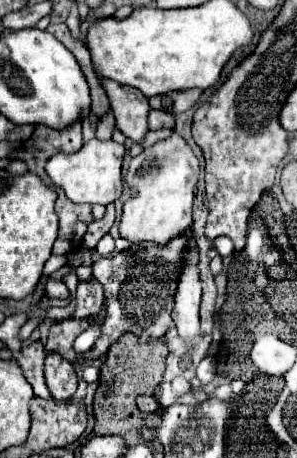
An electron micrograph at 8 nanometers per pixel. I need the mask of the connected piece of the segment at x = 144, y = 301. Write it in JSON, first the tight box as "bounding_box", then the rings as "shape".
{"bounding_box":[44,237,186,363],"shape":[[[176,237],[166,247],[144,243],[140,247],[132,247],[130,251],[118,253],[114,257],[98,259],[94,263],[94,277],[102,281],[104,297],[106,297],[106,315],[102,321],[102,333],[98,341],[88,351],[76,353],[74,340],[94,321],[92,319],[67,319],[52,325],[44,349],[48,353],[60,353],[70,363],[84,363],[84,361],[94,361],[94,359],[104,357],[106,351],[114,343],[118,343],[118,339],[124,333],[136,335],[142,343],[152,343],[154,339],[164,337],[174,327],[170,311],[174,305],[174,291],[176,291],[178,277],[182,271],[184,245],[186,245],[186,239]]]}

